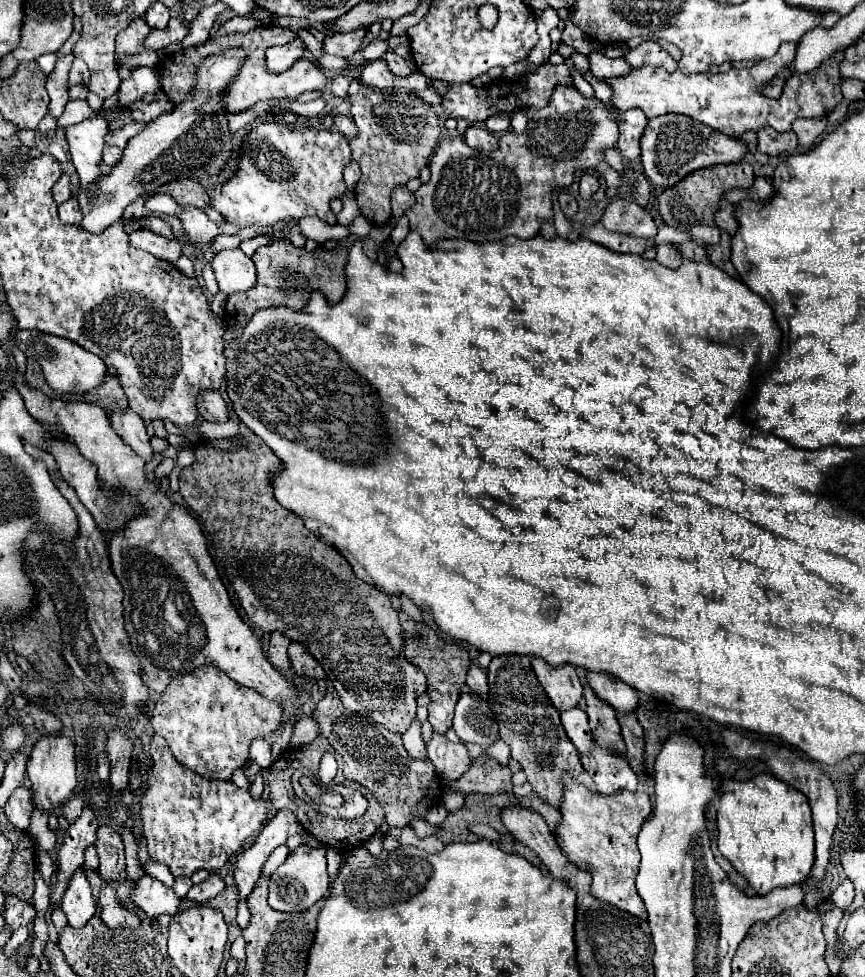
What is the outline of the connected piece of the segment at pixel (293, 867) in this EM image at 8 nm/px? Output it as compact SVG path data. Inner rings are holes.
M299 846L287 856L287 860L275 870L269 880L269 906L279 912L305 912L329 890L329 876L325 864L325 848Z

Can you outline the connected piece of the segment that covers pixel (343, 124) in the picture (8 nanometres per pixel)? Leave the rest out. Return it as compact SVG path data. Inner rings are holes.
M337 114L335 118L333 118L335 122L337 122L337 128L345 134L345 138L349 140L349 138L353 138L355 136L355 124L351 122L351 118L347 118L347 116L341 116L341 114Z

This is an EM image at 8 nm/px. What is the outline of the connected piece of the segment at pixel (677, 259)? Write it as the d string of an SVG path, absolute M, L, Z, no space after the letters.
M659 244L655 260L663 266L669 266L669 268L677 268L683 262L681 254L677 252L677 248L673 244Z

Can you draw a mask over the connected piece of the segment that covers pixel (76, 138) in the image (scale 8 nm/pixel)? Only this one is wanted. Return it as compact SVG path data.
M103 116L83 120L81 124L67 128L67 142L71 160L77 168L77 174L81 178L81 186L87 188L93 182L101 178L101 160L103 160L103 146L105 146L105 134L109 132L109 124Z

